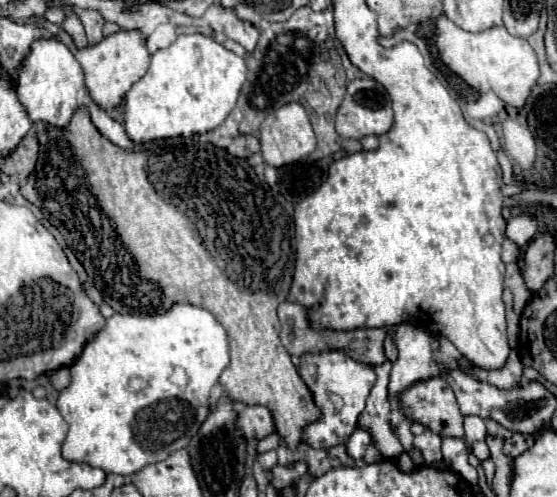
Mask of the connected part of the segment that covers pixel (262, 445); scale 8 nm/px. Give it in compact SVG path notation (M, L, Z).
M271 433L257 443L257 453L265 453L265 451L271 451L271 449L277 449L277 447L279 447L279 435Z

